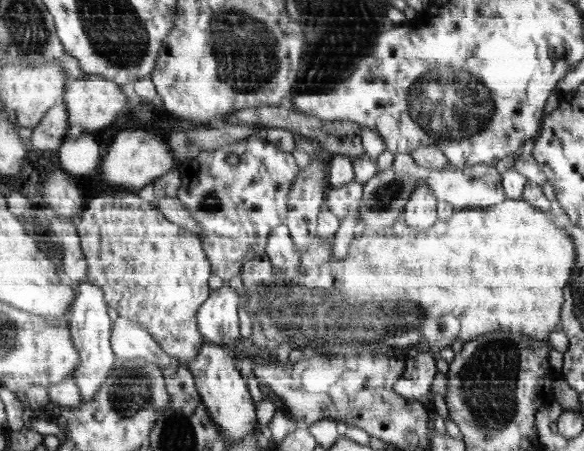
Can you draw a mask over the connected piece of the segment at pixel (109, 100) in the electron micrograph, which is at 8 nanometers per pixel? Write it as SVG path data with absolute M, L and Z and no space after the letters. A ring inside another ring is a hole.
M82 74L82 78L76 78L64 92L64 104L70 112L70 128L78 126L82 132L96 132L112 124L120 112L128 106L128 94L122 90L122 86L102 80L104 76L88 76Z

